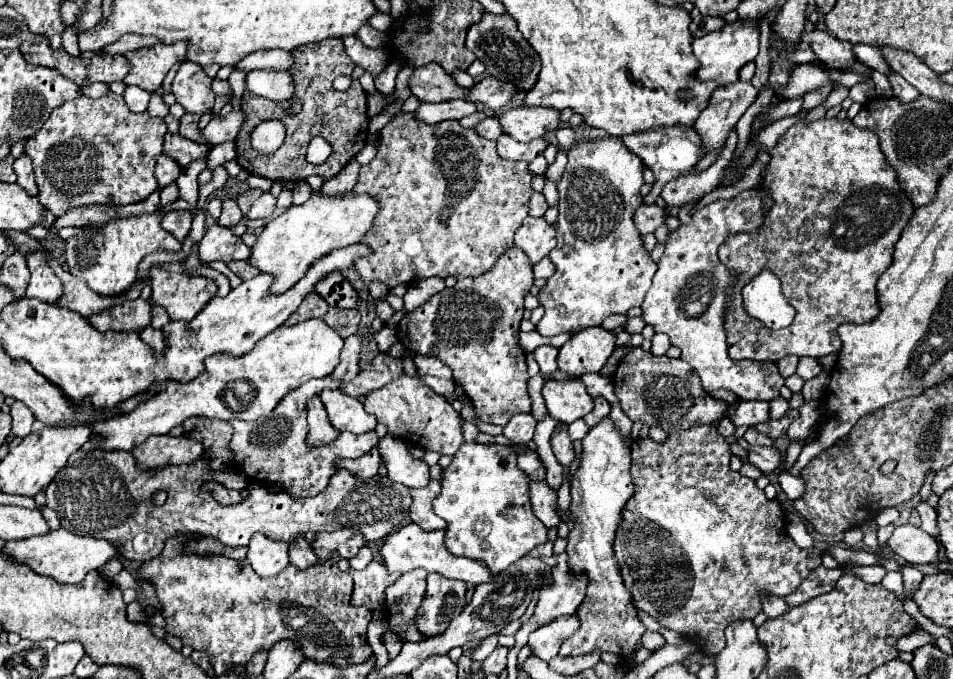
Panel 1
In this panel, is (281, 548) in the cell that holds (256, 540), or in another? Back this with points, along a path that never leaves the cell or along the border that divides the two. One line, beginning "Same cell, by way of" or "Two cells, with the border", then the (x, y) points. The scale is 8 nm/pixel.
Same cell, by way of (269, 546)

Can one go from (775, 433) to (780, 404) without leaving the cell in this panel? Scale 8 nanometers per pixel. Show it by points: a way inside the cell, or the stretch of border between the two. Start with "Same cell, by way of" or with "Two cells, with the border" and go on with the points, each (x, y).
Two cells, with the border (770, 419), (777, 420), (781, 419), (785, 415), (789, 415)

